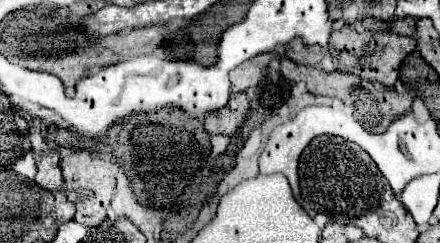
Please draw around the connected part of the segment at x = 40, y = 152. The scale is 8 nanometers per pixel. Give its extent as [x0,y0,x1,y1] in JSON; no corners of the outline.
[29,121,63,191]

